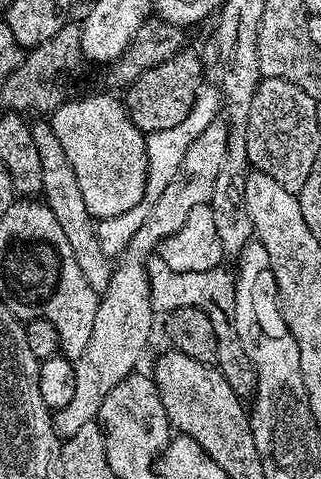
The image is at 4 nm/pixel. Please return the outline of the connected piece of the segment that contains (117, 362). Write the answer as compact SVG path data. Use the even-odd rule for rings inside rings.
M215 121L200 133L188 145L188 153L184 153L184 161L180 161L180 169L176 169L176 177L160 193L160 197L150 207L150 212L144 217L140 229L132 237L132 241L127 245L126 250L122 252L113 268L110 284L106 291L101 292L96 309L96 321L92 321L92 337L88 337L88 345L84 349L82 356L74 363L74 372L76 373L76 390L73 393L72 401L64 405L64 409L53 412L54 431L63 439L68 440L72 433L76 433L84 425L95 422L98 417L100 405L104 403L104 397L120 385L120 381L127 379L129 375L135 374L138 362L142 359L142 354L146 351L146 342L150 339L150 330L154 327L154 318L156 312L153 303L150 302L150 281L147 261L151 258L150 250L157 248L172 233L176 233L188 221L188 213L196 209L196 205L207 205L212 197L212 185L216 185L216 176L220 174L220 164L224 162L226 150L228 149L228 137L230 136L227 124L221 121Z

